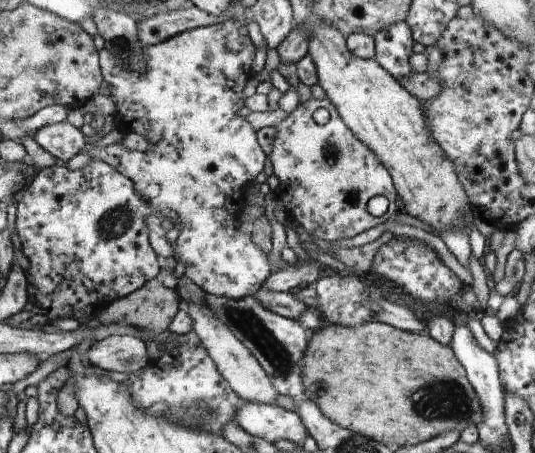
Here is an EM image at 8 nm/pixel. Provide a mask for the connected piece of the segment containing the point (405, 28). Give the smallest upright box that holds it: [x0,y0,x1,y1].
[376,22,415,77]

